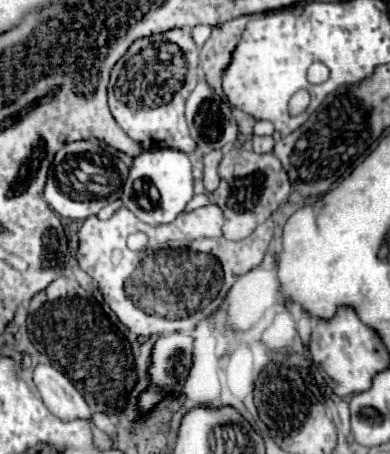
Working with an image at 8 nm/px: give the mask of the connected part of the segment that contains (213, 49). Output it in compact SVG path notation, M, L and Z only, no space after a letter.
M236 18L230 22L224 22L212 30L212 36L204 44L200 52L200 66L204 70L204 76L208 84L214 90L222 90L220 78L224 70L228 68L228 62L232 62L232 50L240 42L240 34L244 32L244 26L250 22L250 18Z

